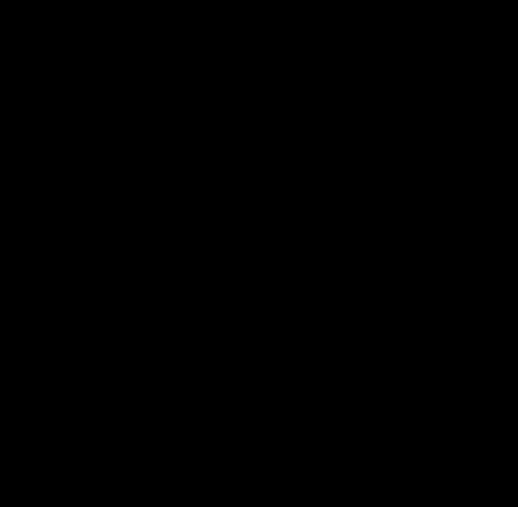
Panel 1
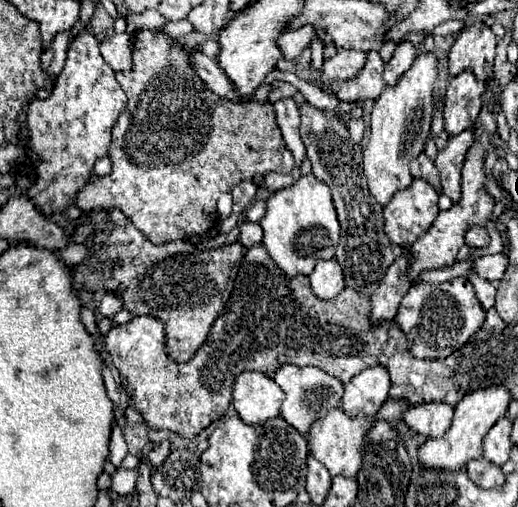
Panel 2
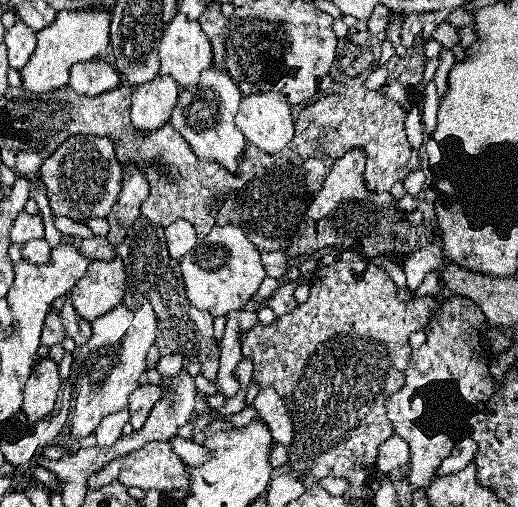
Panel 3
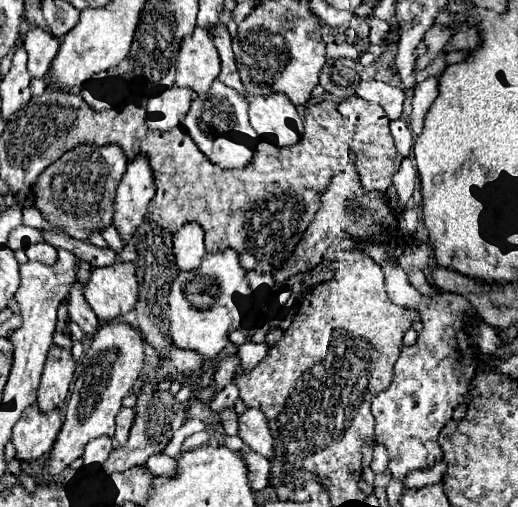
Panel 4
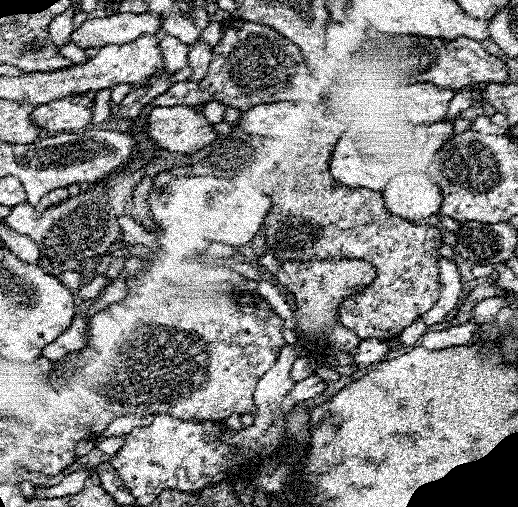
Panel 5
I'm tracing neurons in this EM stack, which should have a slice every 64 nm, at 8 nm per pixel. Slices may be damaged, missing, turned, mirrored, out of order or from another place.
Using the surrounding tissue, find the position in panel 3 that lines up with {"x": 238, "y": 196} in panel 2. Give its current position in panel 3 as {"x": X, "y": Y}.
{"x": 292, "y": 297}

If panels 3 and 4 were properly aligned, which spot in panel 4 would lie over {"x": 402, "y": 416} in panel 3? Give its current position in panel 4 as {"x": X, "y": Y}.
{"x": 387, "y": 417}

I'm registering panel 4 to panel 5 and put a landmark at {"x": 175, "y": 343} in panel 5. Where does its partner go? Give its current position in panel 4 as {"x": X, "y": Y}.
{"x": 309, "y": 390}

